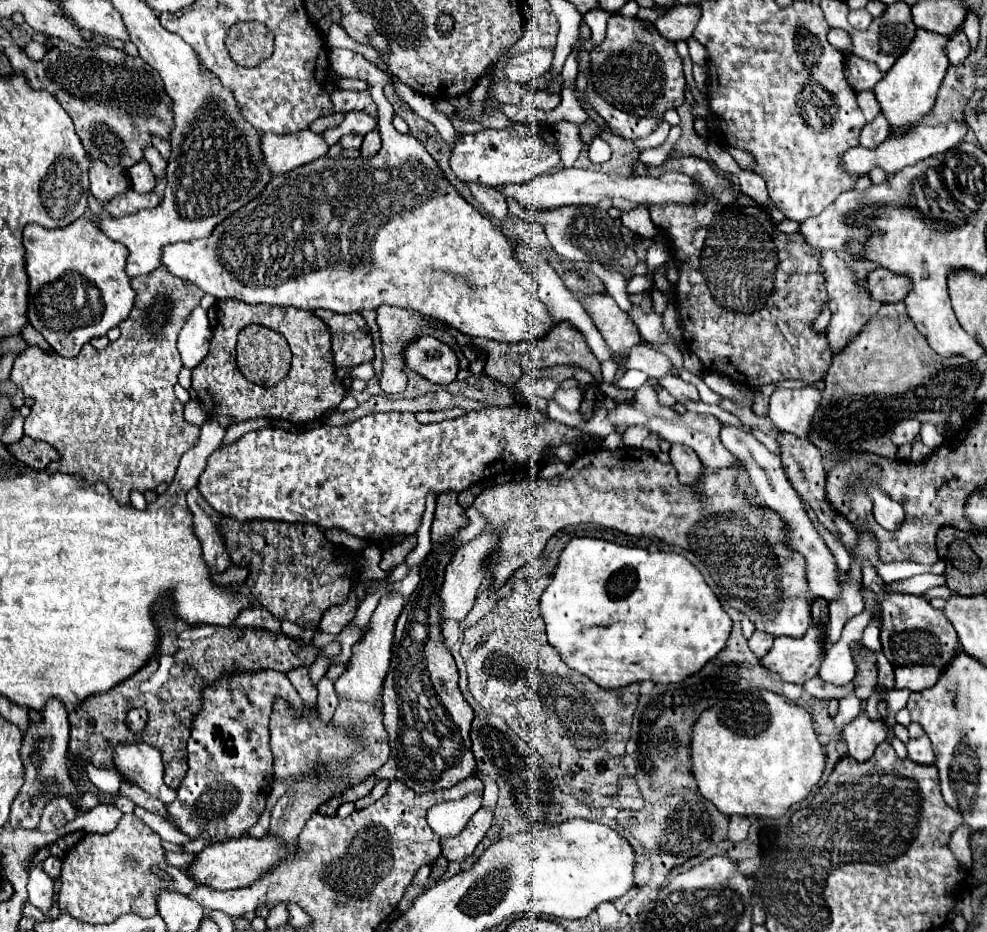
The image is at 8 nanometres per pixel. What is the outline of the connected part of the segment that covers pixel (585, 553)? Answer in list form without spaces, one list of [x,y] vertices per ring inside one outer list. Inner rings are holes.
[[[574,537],[572,541],[568,541],[560,555],[556,575],[542,595],[540,607],[546,621],[548,643],[558,649],[564,663],[606,689],[640,681],[684,681],[692,673],[700,671],[710,659],[714,659],[720,649],[724,649],[726,639],[732,631],[732,619],[722,609],[722,603],[706,585],[700,571],[684,555],[662,551],[652,553],[642,547],[622,547],[604,539],[590,537]],[[662,575],[670,575],[670,579],[662,579]],[[586,621],[600,623],[586,627]],[[596,627],[606,627],[606,631],[602,629],[602,635],[606,635],[606,643],[600,641],[598,645],[598,637],[594,635],[598,633]]]

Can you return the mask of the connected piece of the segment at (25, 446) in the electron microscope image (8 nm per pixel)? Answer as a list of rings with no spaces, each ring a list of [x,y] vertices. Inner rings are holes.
[[[24,437],[20,443],[8,445],[8,449],[12,451],[12,455],[16,459],[20,459],[22,463],[26,463],[32,469],[46,469],[48,463],[60,459],[58,451],[52,445],[48,445],[44,441],[34,441],[30,437]]]

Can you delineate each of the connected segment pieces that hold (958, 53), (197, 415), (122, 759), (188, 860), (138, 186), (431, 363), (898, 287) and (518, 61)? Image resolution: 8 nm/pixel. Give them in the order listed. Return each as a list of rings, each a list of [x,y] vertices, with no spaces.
[[[960,31],[954,37],[950,37],[950,41],[944,47],[944,51],[946,51],[946,57],[948,57],[950,65],[962,65],[964,59],[968,57],[968,53],[970,53],[970,43],[968,43],[964,31]]]
[[[192,399],[186,403],[184,417],[188,419],[188,423],[194,423],[194,425],[202,425],[208,419],[208,415],[206,415],[206,411],[198,399]]]
[[[144,741],[126,745],[120,743],[112,749],[112,757],[114,767],[122,773],[126,781],[158,797],[164,803],[172,803],[176,791],[168,789],[168,785],[164,783],[164,765],[156,747],[150,747]]]
[[[166,853],[166,859],[170,865],[180,867],[182,871],[190,871],[192,863],[196,861],[196,855],[192,855],[192,853]]]
[[[142,159],[142,163],[136,163],[134,167],[130,167],[128,175],[132,181],[132,189],[138,193],[150,193],[156,185],[156,177],[152,175],[148,161],[144,161],[144,159]]]
[[[430,335],[412,341],[404,351],[404,359],[412,371],[440,385],[452,383],[460,369],[456,353],[446,343]]]
[[[882,267],[874,269],[866,277],[866,289],[874,301],[880,303],[896,303],[902,301],[904,295],[910,291],[910,283],[904,275],[894,275]]]
[[[534,49],[534,51],[518,53],[506,61],[504,75],[512,83],[526,85],[550,69],[552,57],[554,57],[554,51],[548,51],[548,49]]]

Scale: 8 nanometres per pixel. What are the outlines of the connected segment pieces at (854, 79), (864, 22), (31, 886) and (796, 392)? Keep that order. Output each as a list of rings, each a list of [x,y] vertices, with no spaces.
[[[848,55],[846,59],[846,79],[850,83],[852,89],[862,91],[862,89],[872,89],[884,75],[880,71],[876,71],[876,65],[856,57],[856,55]]]
[[[858,9],[858,11],[850,11],[848,21],[854,29],[868,29],[868,25],[872,23],[872,15],[866,9]]]
[[[40,865],[30,867],[28,871],[28,901],[36,905],[42,913],[48,913],[52,905],[52,879],[42,871]]]
[[[814,385],[802,389],[776,389],[770,397],[770,419],[780,431],[808,439],[812,417],[820,405],[820,389]]]

